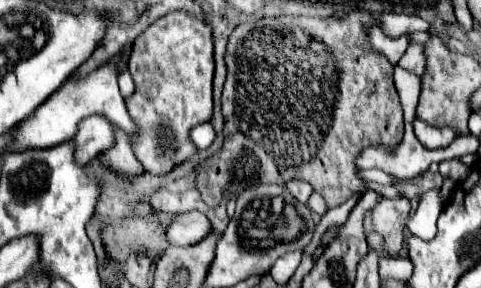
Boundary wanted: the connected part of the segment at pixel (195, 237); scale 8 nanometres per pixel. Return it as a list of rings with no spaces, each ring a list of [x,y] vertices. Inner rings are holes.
[[[201,211],[179,213],[177,219],[169,225],[169,239],[181,247],[197,245],[213,231],[211,221]]]

